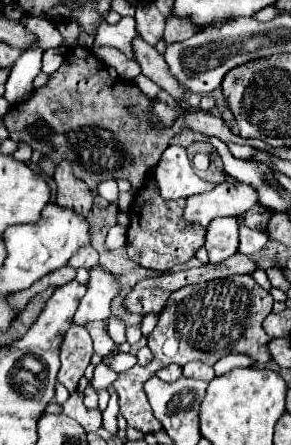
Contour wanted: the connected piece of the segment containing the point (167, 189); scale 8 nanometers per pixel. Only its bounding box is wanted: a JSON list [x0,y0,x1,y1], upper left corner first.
[155,145,213,199]

